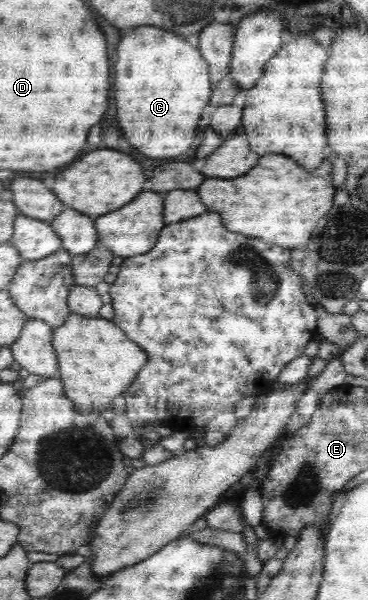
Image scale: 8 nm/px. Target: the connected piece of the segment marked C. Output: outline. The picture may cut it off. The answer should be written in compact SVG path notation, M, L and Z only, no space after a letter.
M143 26L127 34L117 46L115 100L123 136L141 154L164 160L191 148L212 84L198 47L173 32Z

